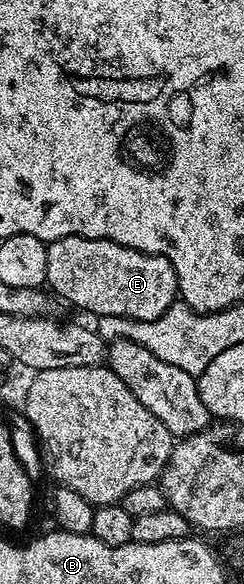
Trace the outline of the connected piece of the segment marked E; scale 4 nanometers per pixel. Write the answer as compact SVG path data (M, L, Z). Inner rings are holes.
M66 236L50 241L45 270L46 287L56 297L59 295L61 299L92 312L95 318L117 316L149 322L168 312L180 295L179 279L165 257L121 246L112 240Z

